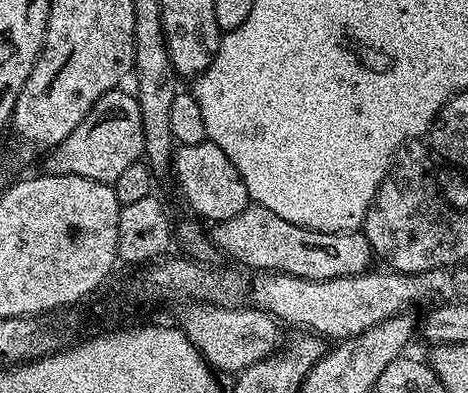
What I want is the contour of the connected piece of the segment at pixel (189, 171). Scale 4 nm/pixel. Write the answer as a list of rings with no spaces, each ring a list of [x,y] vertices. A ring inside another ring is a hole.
[[[206,141],[199,145],[178,146],[173,153],[171,175],[177,178],[177,187],[181,190],[186,205],[195,214],[202,215],[197,216],[202,220],[226,223],[251,206],[247,185],[243,185],[239,169],[235,169],[231,157],[227,157],[227,153],[223,153],[223,149],[214,143]]]

